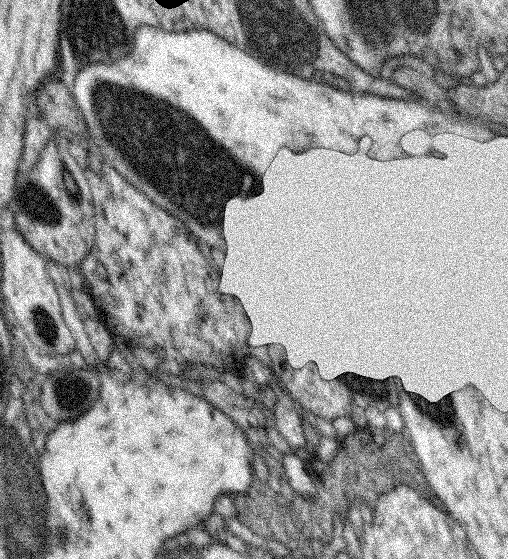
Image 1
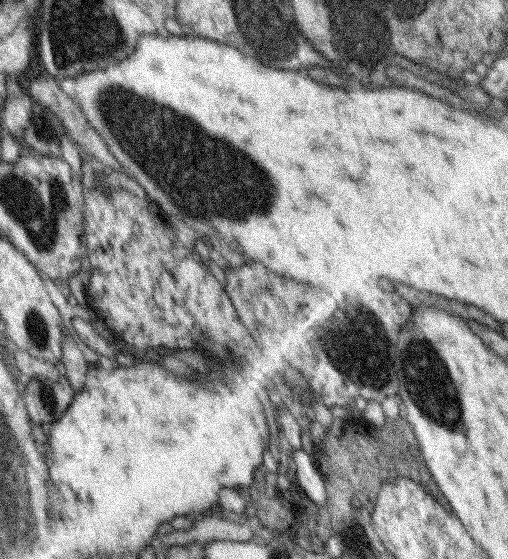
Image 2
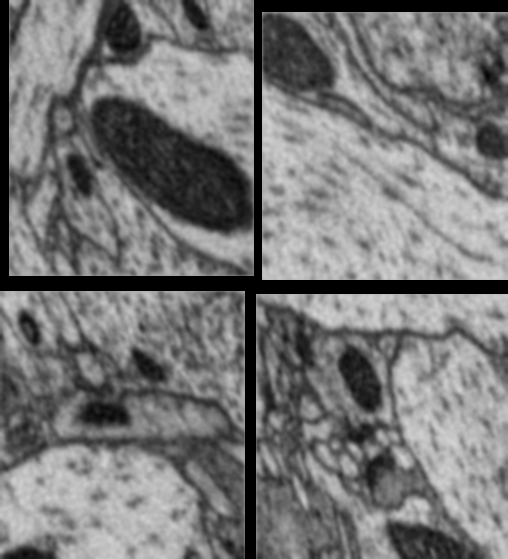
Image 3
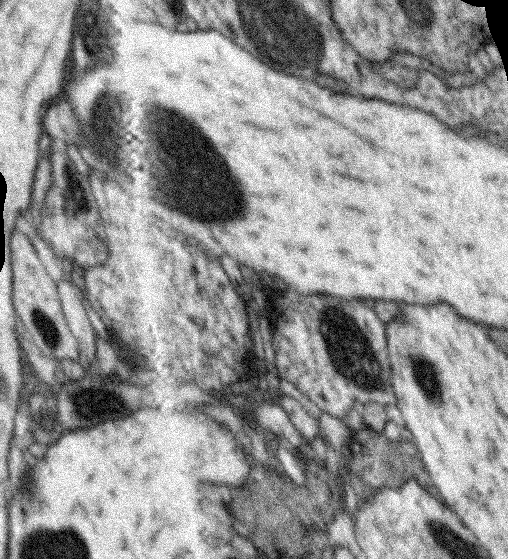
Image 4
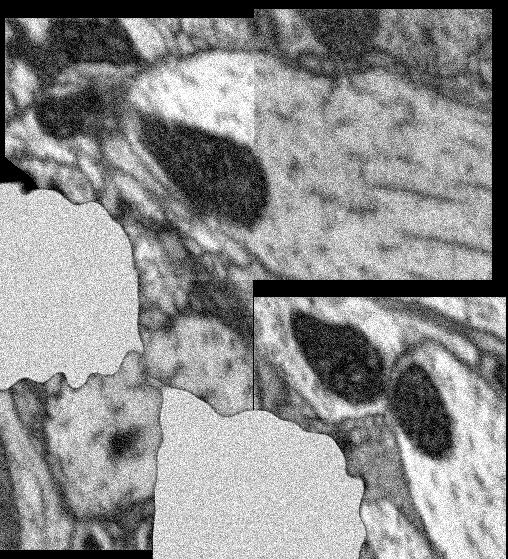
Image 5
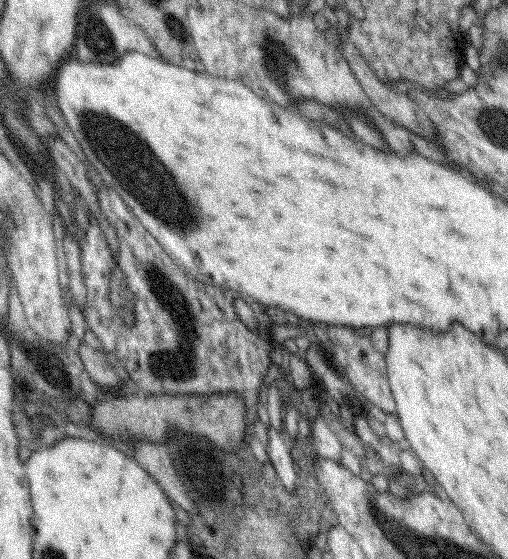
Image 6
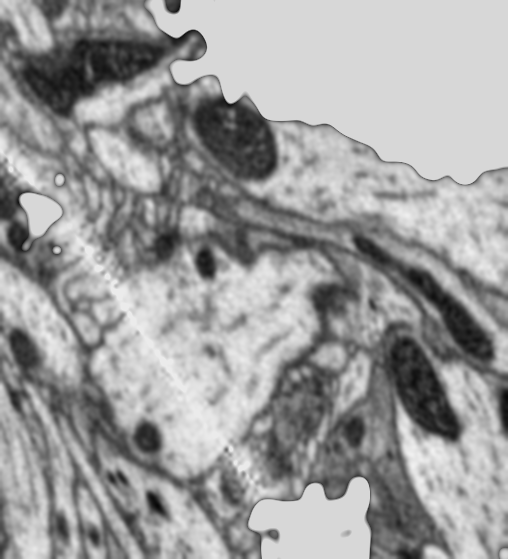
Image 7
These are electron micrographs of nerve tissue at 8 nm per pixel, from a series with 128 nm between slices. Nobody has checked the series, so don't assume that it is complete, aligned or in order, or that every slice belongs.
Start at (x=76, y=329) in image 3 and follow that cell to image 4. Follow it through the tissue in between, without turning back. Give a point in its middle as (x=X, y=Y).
(x=73, y=307)

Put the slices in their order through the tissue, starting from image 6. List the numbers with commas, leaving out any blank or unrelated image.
6, 3, 4, 1, 2, 5, 7

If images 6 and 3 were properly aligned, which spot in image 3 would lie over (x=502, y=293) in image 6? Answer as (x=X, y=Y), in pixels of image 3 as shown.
(x=501, y=306)

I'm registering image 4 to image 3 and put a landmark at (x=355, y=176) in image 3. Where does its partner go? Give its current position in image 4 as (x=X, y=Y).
(x=334, y=162)

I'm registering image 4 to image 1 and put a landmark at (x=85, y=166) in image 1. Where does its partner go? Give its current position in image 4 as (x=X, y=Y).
(x=87, y=173)

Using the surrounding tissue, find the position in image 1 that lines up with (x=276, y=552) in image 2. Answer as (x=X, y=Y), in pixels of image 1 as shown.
(x=270, y=556)

